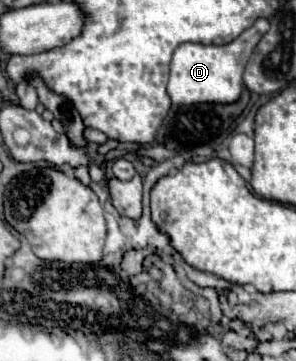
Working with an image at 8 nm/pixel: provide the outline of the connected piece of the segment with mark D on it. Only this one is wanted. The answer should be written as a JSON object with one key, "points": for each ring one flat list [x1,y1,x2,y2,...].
{"points":[[257,19,245,33,225,45,201,45,201,43,181,43,171,59,171,77,167,93,175,105,193,103,235,103,243,89,243,69,263,33,269,29,267,19]]}

